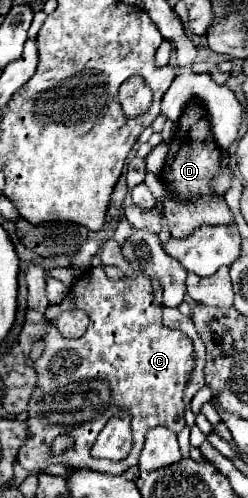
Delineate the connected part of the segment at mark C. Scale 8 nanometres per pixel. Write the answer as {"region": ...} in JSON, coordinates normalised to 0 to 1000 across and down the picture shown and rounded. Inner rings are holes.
{"region":[[[423,482],[391,510],[407,518],[407,534],[367,538],[359,546],[343,546],[335,558],[254,598],[254,606],[222,610],[222,614],[198,614],[190,627],[181,627],[181,635],[214,647],[246,627],[270,627],[278,618],[327,618],[351,631],[367,631],[367,651],[359,651],[359,663],[327,679],[302,679],[302,683],[246,675],[246,667],[214,651],[190,663],[190,671],[173,675],[190,695],[181,695],[165,719],[133,731],[133,739],[149,743],[157,763],[149,763],[149,779],[125,795],[125,807],[109,815],[109,827],[117,827],[117,843],[109,843],[117,880],[109,880],[109,892],[69,912],[69,928],[109,948],[133,948],[133,952],[181,944],[190,936],[254,932],[254,936],[302,936],[302,940],[343,936],[343,940],[367,940],[383,948],[472,956],[472,952],[504,948],[520,936],[552,932],[560,912],[577,904],[585,871],[609,859],[665,855],[698,867],[730,867],[746,859],[738,779],[746,779],[746,771],[762,763],[762,751],[778,743],[778,691],[770,691],[770,683],[738,667],[657,655],[649,614],[617,610],[609,562],[585,558],[585,554],[544,550],[520,538],[520,530],[488,514],[488,498],[464,482]],[[440,530],[472,530],[472,538],[504,550],[504,558],[464,562],[464,566],[440,562],[423,554],[423,542],[415,542]],[[488,811],[496,811],[496,823],[528,827],[536,900],[528,900],[520,916],[496,920],[496,924],[383,924],[383,920],[367,920],[359,904],[367,904],[391,871],[415,863],[431,843],[488,823]],[[238,871],[286,871],[302,880],[302,900],[262,908],[262,912],[206,916],[198,896],[206,896],[214,880],[238,876]]]}

